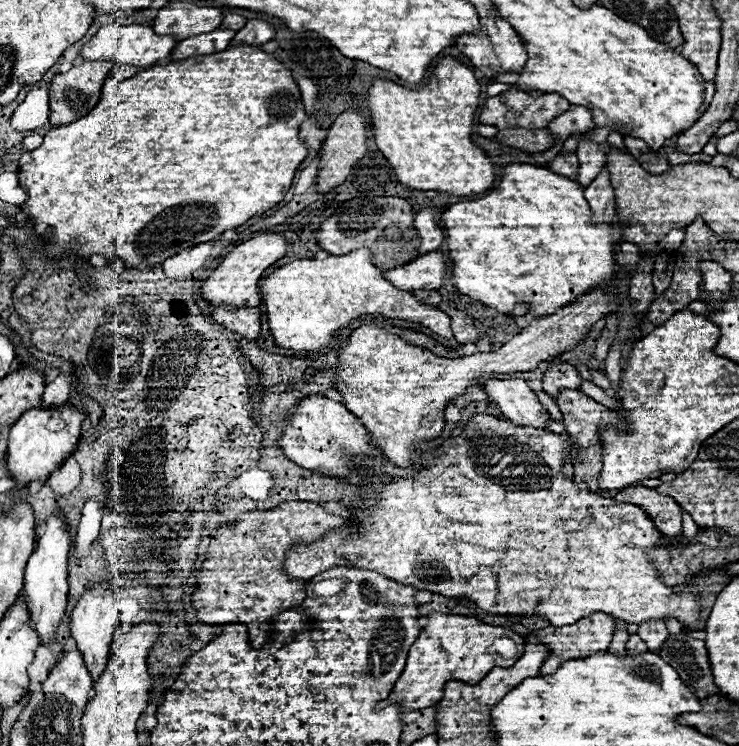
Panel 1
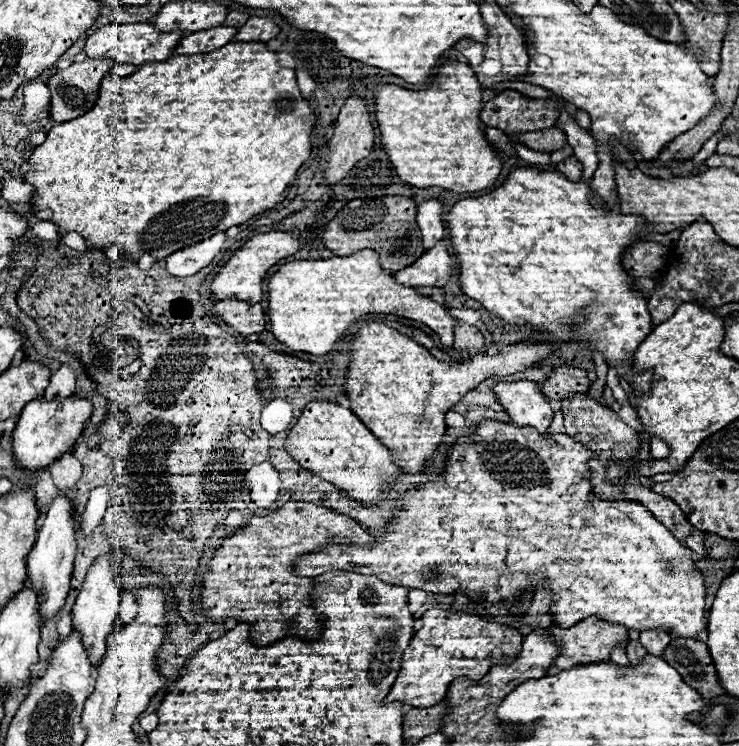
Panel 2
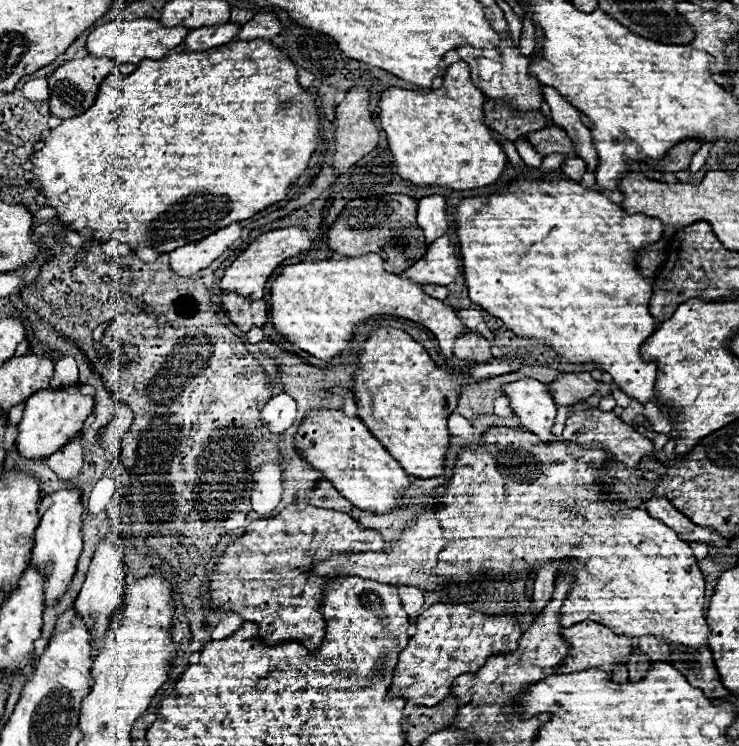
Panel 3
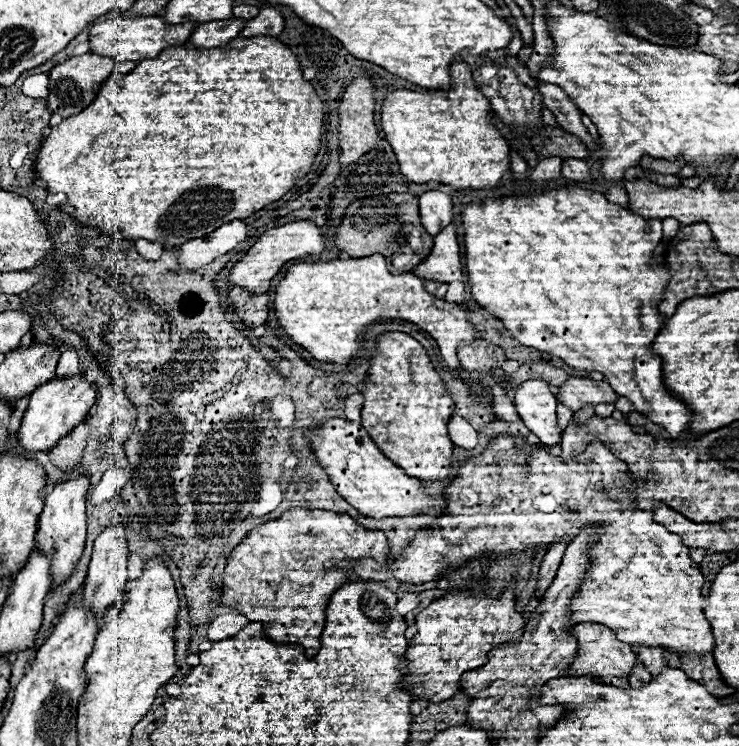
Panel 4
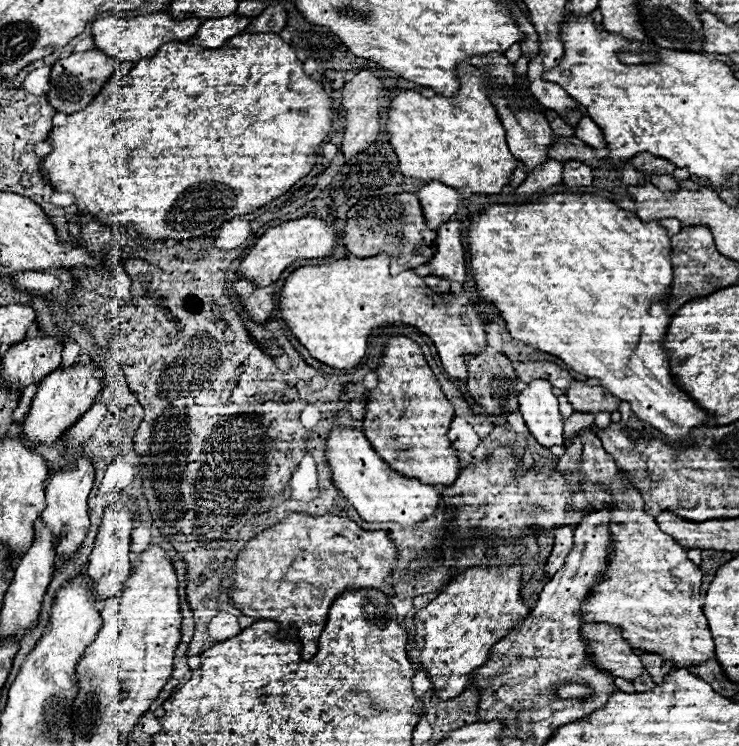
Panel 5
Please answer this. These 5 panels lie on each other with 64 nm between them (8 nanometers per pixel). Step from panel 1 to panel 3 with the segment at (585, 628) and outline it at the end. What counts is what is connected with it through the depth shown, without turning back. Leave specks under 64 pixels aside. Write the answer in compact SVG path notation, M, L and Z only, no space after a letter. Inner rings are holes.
M594 620L560 628L560 636L570 644L568 656L574 660L574 672L588 668L604 668L606 672L612 672L620 660L630 656L632 648L632 642L626 636L618 636Z

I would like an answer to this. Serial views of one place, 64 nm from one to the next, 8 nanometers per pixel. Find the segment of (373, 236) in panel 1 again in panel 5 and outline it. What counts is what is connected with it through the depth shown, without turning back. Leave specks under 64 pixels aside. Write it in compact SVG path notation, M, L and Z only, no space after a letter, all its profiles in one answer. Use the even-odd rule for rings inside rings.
M384 194L360 200L348 210L346 226L340 236L340 244L348 248L352 256L368 258L386 252L392 258L390 272L400 274L404 270L418 268L426 264L436 252L436 232L426 228L420 202L416 194Z

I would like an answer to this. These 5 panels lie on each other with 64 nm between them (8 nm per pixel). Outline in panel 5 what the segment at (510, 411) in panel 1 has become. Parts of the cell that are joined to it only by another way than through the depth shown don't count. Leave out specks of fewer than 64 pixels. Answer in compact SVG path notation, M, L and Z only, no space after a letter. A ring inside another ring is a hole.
M548 380L528 382L518 394L518 412L544 448L564 444L564 422L558 412L558 398L552 394Z

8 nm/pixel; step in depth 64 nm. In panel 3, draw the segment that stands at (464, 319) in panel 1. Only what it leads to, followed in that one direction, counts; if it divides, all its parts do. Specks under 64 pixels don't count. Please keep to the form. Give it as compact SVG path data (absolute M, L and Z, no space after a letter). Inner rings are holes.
M466 328L466 332L456 338L454 356L470 360L470 362L484 362L484 360L494 358L490 348L492 346L490 346L490 342L484 336L480 336L478 332Z

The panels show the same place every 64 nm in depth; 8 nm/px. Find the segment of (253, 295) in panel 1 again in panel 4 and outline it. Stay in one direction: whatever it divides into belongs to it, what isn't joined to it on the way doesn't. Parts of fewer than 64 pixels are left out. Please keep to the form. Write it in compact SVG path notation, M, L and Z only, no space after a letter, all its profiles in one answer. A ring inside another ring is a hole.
M290 222L272 230L266 230L256 244L242 256L240 262L234 264L234 268L228 274L226 284L232 286L242 286L250 294L262 294L270 288L270 280L280 272L280 268L292 260L292 258L302 258L310 254L320 254L324 250L324 238L320 230L312 222Z

